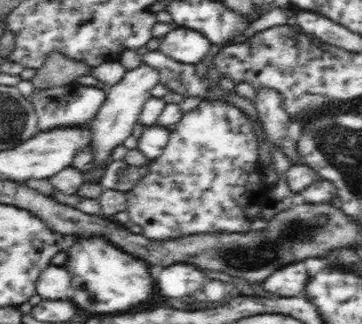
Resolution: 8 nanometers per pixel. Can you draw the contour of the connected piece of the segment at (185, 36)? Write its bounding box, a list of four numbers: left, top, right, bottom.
[157,27,211,64]

